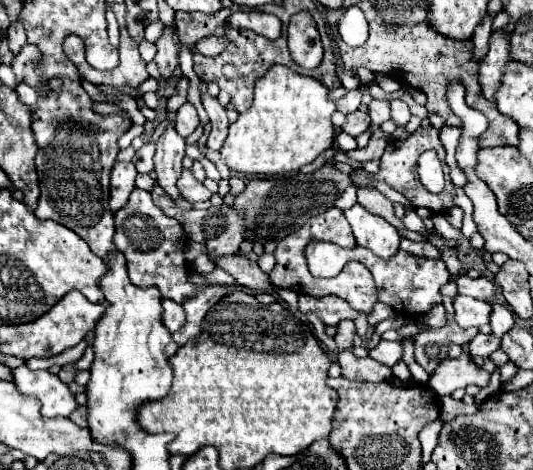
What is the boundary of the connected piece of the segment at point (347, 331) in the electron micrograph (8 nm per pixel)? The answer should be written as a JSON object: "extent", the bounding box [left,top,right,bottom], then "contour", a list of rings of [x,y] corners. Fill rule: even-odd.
{"extent":[333,321,355,349],"contour":[[[343,321],[337,325],[337,333],[333,339],[339,349],[349,349],[349,347],[353,347],[353,335],[355,335],[355,323]]]}

